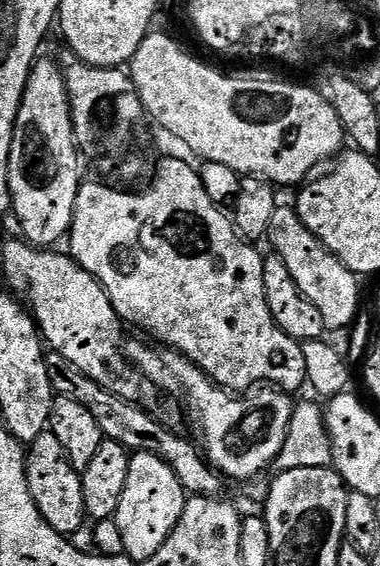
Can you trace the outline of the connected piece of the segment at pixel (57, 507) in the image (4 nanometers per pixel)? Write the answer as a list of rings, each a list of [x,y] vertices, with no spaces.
[[[52,431],[39,435],[39,439],[28,442],[25,454],[25,470],[27,471],[27,487],[31,487],[31,499],[35,499],[35,507],[39,507],[39,515],[52,529],[62,535],[74,535],[87,525],[85,504],[83,503],[83,483],[81,473],[71,467],[71,459],[67,459],[67,451],[63,451],[59,439],[55,439]]]

